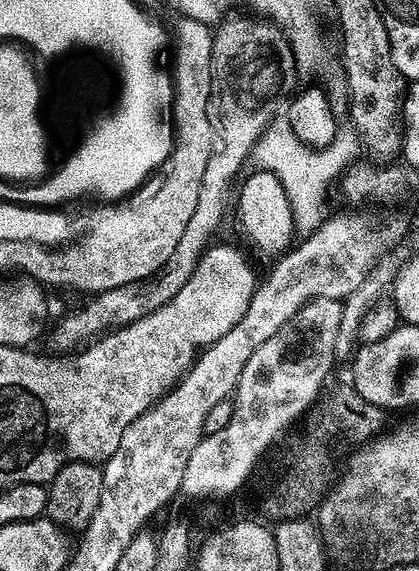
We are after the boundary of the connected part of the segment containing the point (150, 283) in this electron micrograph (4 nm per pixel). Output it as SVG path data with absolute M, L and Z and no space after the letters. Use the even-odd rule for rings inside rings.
M258 18L246 19L250 20L227 19L213 33L212 90L211 100L208 102L211 153L204 178L201 179L196 210L193 211L192 218L188 218L188 226L184 226L184 235L180 242L176 242L176 250L172 250L172 254L168 254L168 262L164 262L164 266L160 266L146 280L137 280L134 284L116 286L107 292L97 293L79 312L64 317L50 336L51 342L58 347L55 349L77 349L83 342L99 334L123 328L126 324L136 322L136 318L144 318L144 314L152 314L152 310L160 310L162 306L172 302L172 298L176 298L188 278L192 278L199 258L211 247L215 239L214 231L226 214L226 194L230 190L230 182L246 160L248 162L251 159L256 142L277 117L274 115L277 114L278 107L287 103L288 97L295 91L293 88L298 84L300 64L294 59L286 33L273 23L263 22Z

